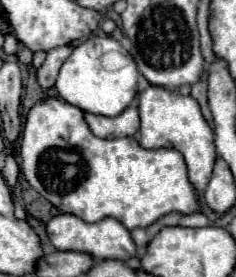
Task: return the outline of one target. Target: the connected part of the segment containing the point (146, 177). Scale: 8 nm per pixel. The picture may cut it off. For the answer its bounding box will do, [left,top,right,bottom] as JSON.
[20,97,198,231]

